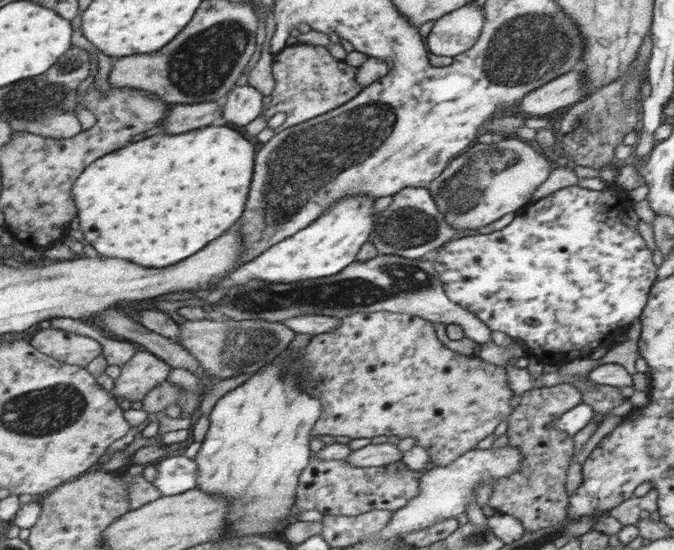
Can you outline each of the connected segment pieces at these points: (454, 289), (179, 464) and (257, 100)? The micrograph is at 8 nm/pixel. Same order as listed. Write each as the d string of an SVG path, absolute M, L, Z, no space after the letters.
M577 185L563 187L550 195L536 199L535 202L526 204L519 213L514 215L511 222L500 230L488 234L478 233L448 239L436 248L435 258L433 258L435 270L438 271L445 293L451 301L474 314L491 331L497 330L497 332L504 332L511 339L524 340L525 346L529 348L532 356L541 360L545 366L554 362L559 362L560 366L573 358L581 357L581 354L591 352L597 344L601 345L607 336L611 336L613 332L621 332L621 328L632 324L635 318L642 314L646 306L645 300L649 300L647 292L650 292L649 286L653 286L653 280L656 279L656 267L651 264L651 252L645 246L639 233L636 230L631 230L629 226L625 226L619 220L619 214L623 214L629 209L629 200L625 196L625 190L623 192L615 190L614 186L605 186L601 190L589 190Z
M182 454L171 455L156 462L157 476L153 486L163 496L175 496L197 489L199 465Z
M237 85L221 103L223 121L237 127L247 127L265 111L264 94L250 85Z

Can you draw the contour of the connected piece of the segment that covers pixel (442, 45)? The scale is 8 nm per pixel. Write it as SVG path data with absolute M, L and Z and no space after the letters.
M471 3L457 8L434 22L426 37L426 48L435 58L462 55L474 47L484 23L481 7Z

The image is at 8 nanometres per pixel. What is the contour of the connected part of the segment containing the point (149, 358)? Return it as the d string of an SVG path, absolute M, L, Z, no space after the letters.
M147 350L137 351L134 357L121 367L121 373L114 380L113 394L115 397L122 396L124 399L135 403L145 400L149 392L155 390L161 383L168 380L171 374L172 366L162 358L159 358L155 353Z

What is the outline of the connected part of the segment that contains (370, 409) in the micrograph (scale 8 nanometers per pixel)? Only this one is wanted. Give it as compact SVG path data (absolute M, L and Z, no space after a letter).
M356 312L341 318L342 325L325 334L317 334L311 338L306 345L304 358L300 358L295 362L296 373L298 374L298 387L307 391L311 396L322 400L324 411L322 418L314 426L313 434L328 434L331 436L348 436L351 439L373 438L373 436L398 436L402 438L414 438L415 444L426 448L429 453L429 460L435 463L435 466L443 466L453 463L458 459L459 455L470 451L475 447L479 440L485 436L492 434L493 429L499 422L505 421L511 410L509 407L509 398L517 399L517 396L511 392L506 383L505 369L487 363L483 360L483 356L459 355L455 353L455 348L451 348L451 344L447 344L447 340L443 340L443 336L439 335L440 328L435 328L436 323L419 316L411 316L410 314L399 314L397 312Z

